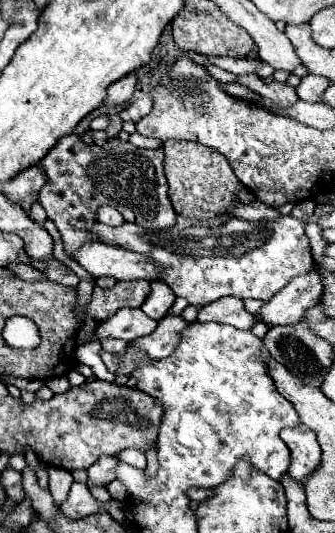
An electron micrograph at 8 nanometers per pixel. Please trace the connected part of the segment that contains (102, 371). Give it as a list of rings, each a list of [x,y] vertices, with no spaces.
[[[100,340],[88,342],[86,346],[79,345],[76,347],[75,356],[80,363],[92,369],[97,379],[114,382],[115,375],[107,371],[106,366],[101,360],[99,352],[102,348],[100,346]]]

